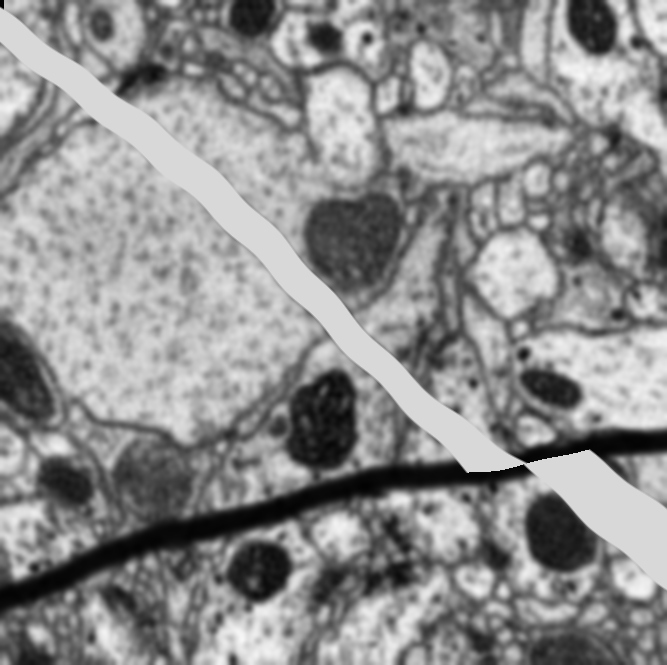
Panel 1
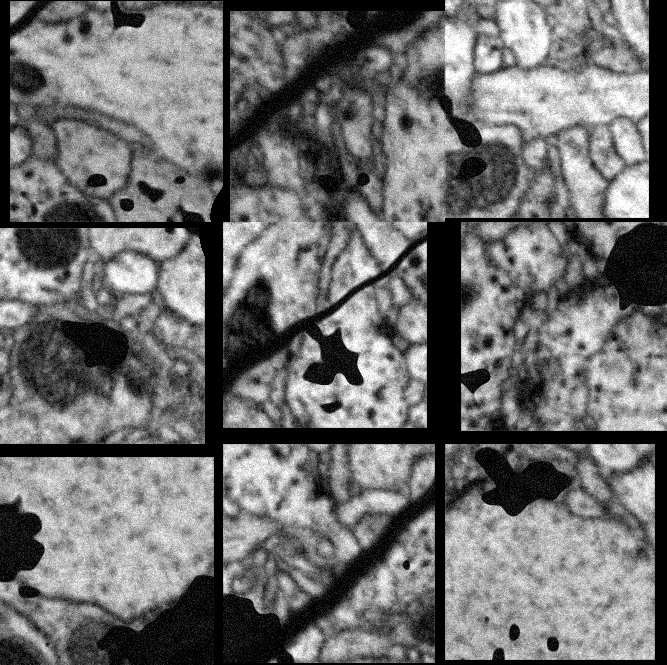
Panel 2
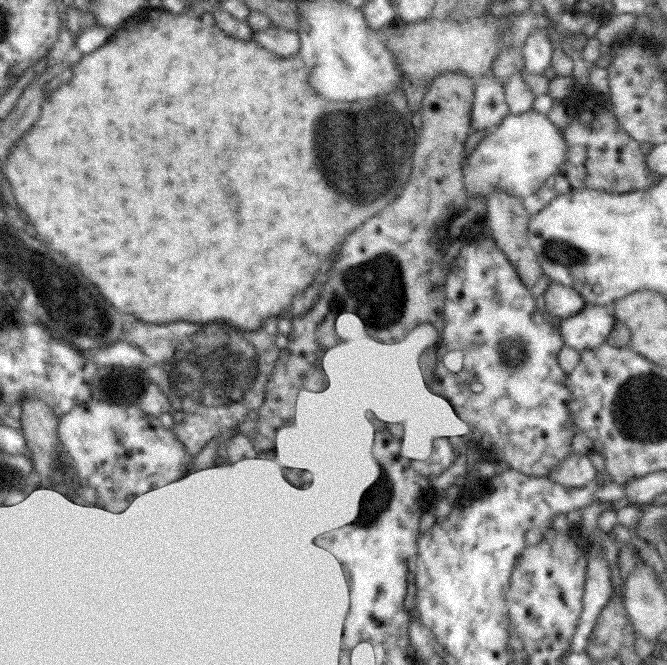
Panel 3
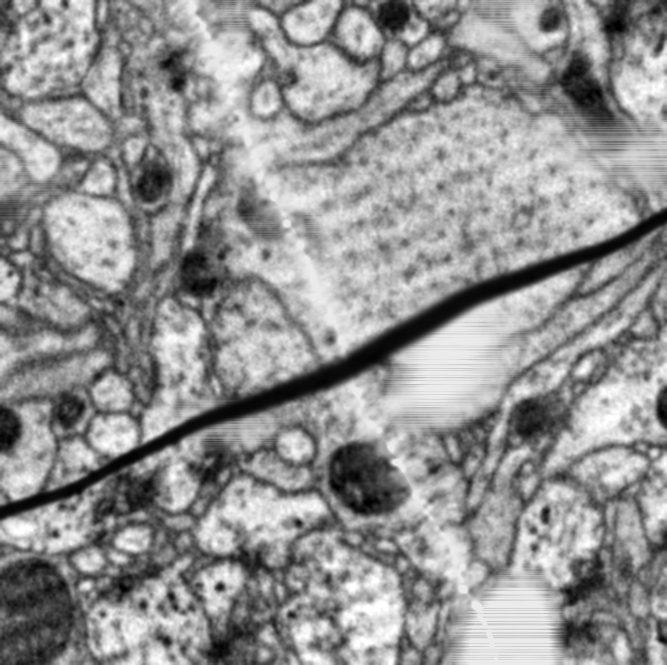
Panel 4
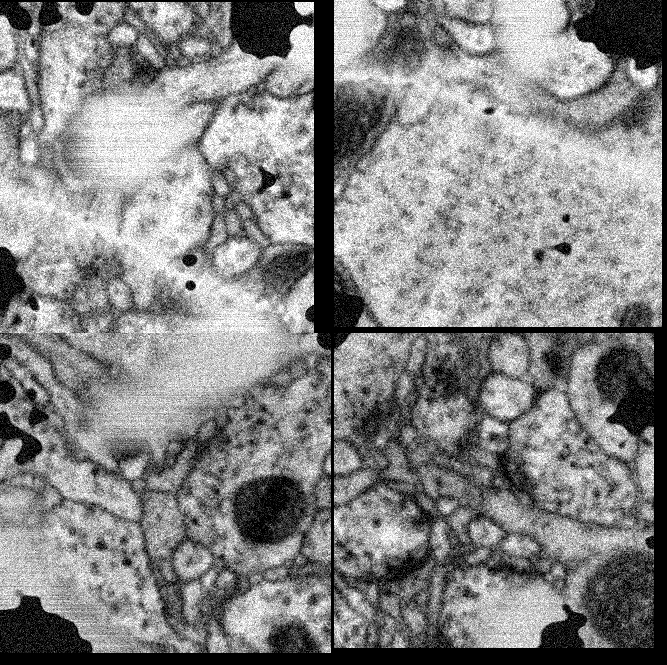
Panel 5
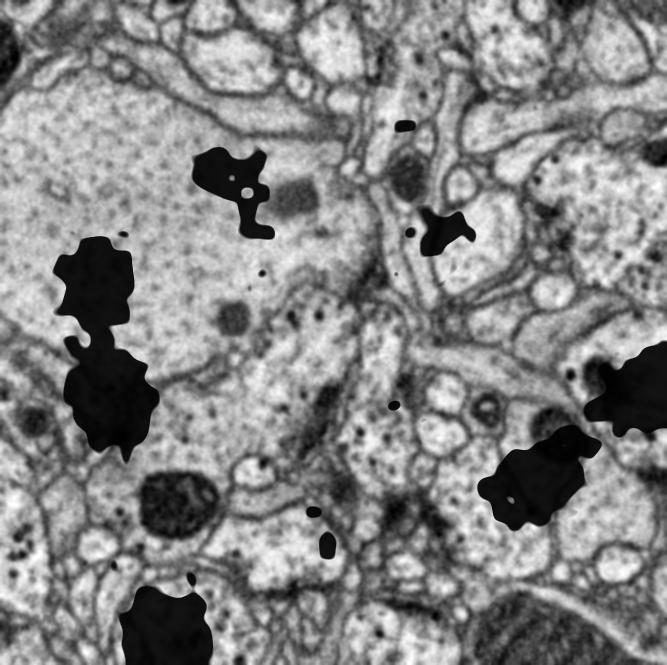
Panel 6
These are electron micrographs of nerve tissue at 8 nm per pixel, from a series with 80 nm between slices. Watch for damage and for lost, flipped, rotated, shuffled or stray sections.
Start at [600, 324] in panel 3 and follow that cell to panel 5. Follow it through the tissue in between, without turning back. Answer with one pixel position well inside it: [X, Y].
[504, 397]

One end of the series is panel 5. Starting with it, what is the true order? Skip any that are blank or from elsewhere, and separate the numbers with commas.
5, 6, 4, 2, 1, 3

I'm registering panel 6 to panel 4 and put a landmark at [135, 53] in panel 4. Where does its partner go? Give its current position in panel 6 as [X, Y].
[422, 58]

